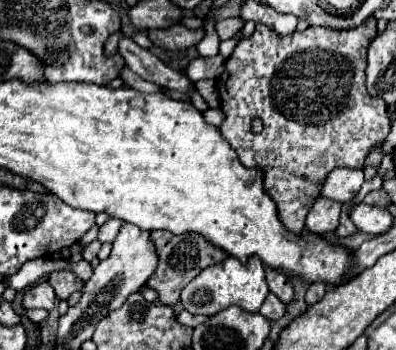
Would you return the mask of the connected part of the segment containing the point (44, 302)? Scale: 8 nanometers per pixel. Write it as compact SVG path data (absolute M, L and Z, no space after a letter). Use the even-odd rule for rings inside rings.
M49 282L35 284L29 288L23 296L23 308L43 308L43 310L53 310L55 306L55 292L51 290Z

